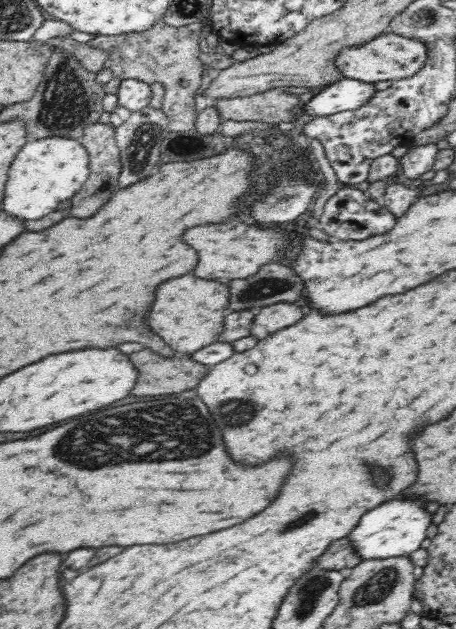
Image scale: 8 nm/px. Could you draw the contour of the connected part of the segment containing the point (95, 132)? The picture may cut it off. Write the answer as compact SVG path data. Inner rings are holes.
M91 123L84 128L83 136L79 140L88 150L90 171L81 190L77 191L78 195L72 197L72 215L74 217L90 217L112 197L114 191L120 189L118 177L120 177L122 171L122 162L115 138L115 127L112 127L109 123Z

